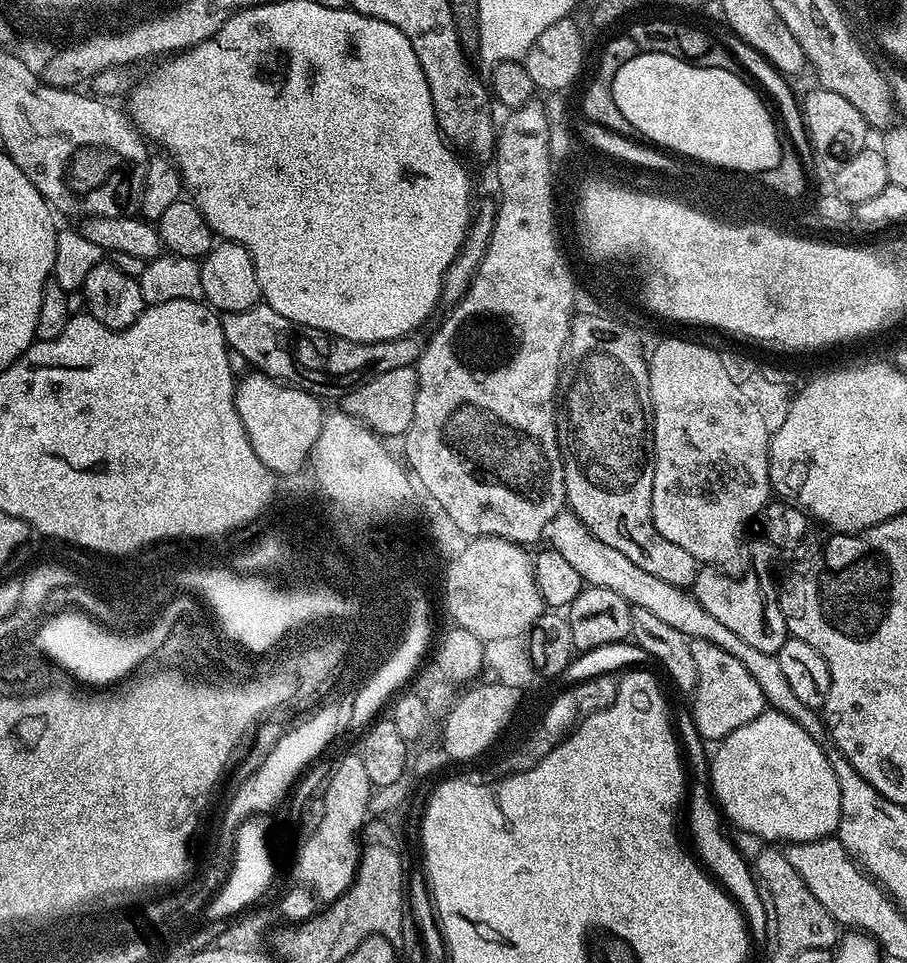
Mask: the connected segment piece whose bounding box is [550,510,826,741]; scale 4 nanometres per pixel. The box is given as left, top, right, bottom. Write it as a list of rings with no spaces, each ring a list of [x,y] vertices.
[[[571,510],[559,512],[552,519],[551,536],[551,551],[562,554],[562,558],[570,562],[571,568],[578,570],[578,574],[583,578],[587,587],[614,590],[614,594],[618,594],[629,606],[650,610],[654,618],[662,618],[666,626],[674,626],[674,630],[688,637],[689,641],[705,640],[714,642],[714,646],[722,646],[726,654],[734,654],[734,658],[738,658],[738,662],[746,666],[750,678],[758,682],[758,687],[764,695],[764,703],[771,711],[786,714],[791,720],[798,722],[798,726],[802,726],[802,730],[806,730],[806,734],[810,734],[815,740],[825,739],[826,725],[821,713],[815,708],[798,702],[776,655],[757,650],[756,647],[749,646],[743,638],[738,638],[738,634],[730,631],[723,622],[716,621],[707,610],[702,610],[702,606],[694,599],[691,591],[674,586],[670,582],[662,582],[662,578],[657,578],[654,574],[649,574],[647,570],[642,570],[642,566],[634,566],[634,562],[630,562],[626,554],[614,550],[614,546],[606,546],[602,538],[594,538],[591,530]]]

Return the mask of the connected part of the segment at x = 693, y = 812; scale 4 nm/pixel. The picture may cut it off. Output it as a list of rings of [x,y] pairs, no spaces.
[[[696,783],[689,787],[686,794],[686,805],[684,816],[688,818],[688,828],[692,838],[691,847],[701,862],[701,865],[713,876],[718,884],[739,905],[741,912],[745,915],[745,923],[749,927],[751,939],[760,944],[767,943],[768,927],[766,926],[766,912],[762,904],[761,896],[758,894],[755,876],[752,875],[751,867],[738,852],[737,848],[728,840],[722,832],[719,820],[722,820],[719,807],[715,797],[707,783]]]

